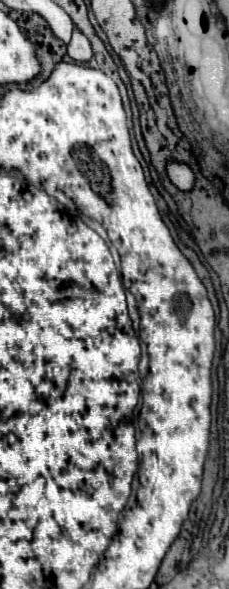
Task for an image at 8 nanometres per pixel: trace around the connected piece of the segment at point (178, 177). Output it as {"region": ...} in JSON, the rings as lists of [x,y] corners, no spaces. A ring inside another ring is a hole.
{"region":[[[168,164],[168,176],[180,190],[190,190],[194,186],[194,172],[186,164]]]}

